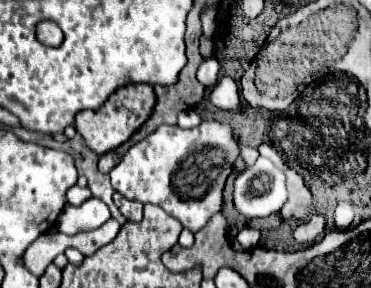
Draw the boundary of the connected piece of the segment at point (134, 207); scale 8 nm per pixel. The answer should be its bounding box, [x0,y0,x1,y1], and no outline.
[113,193,143,221]

